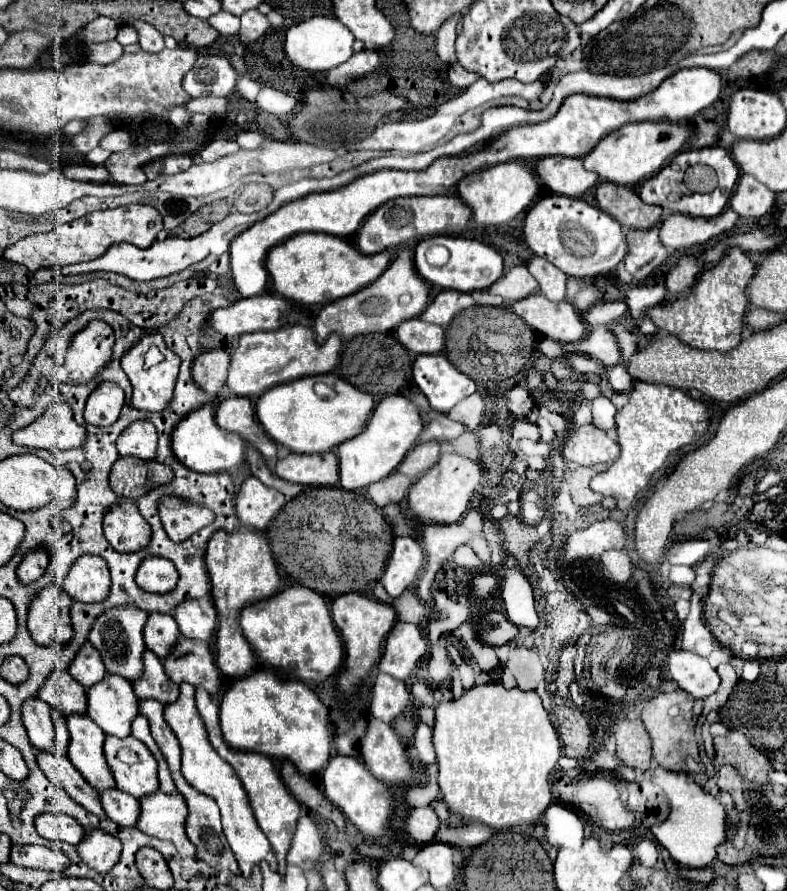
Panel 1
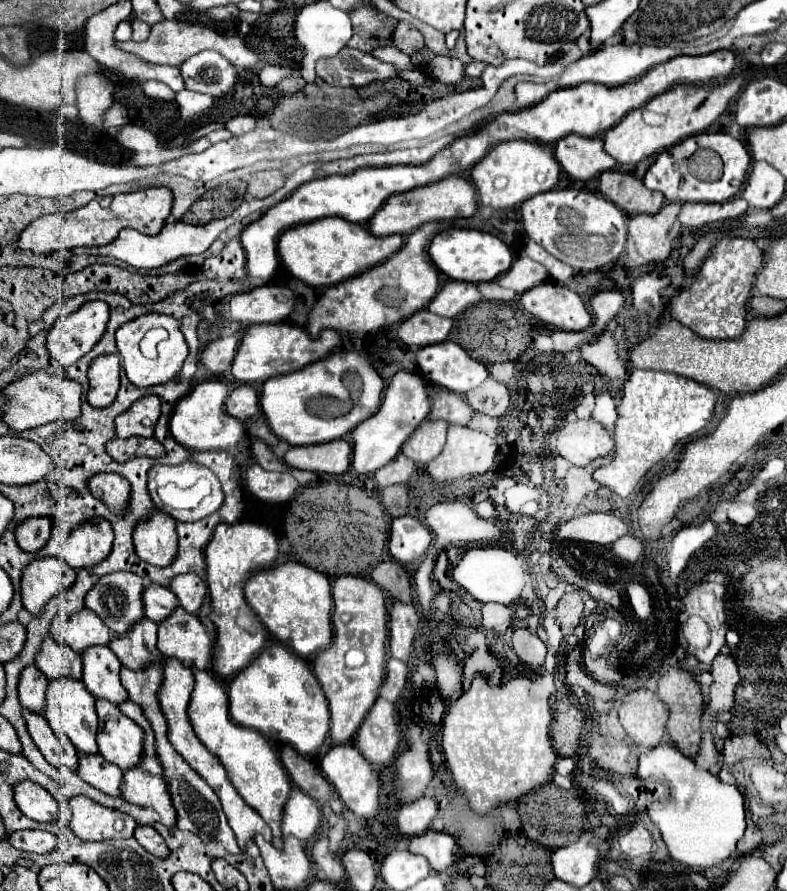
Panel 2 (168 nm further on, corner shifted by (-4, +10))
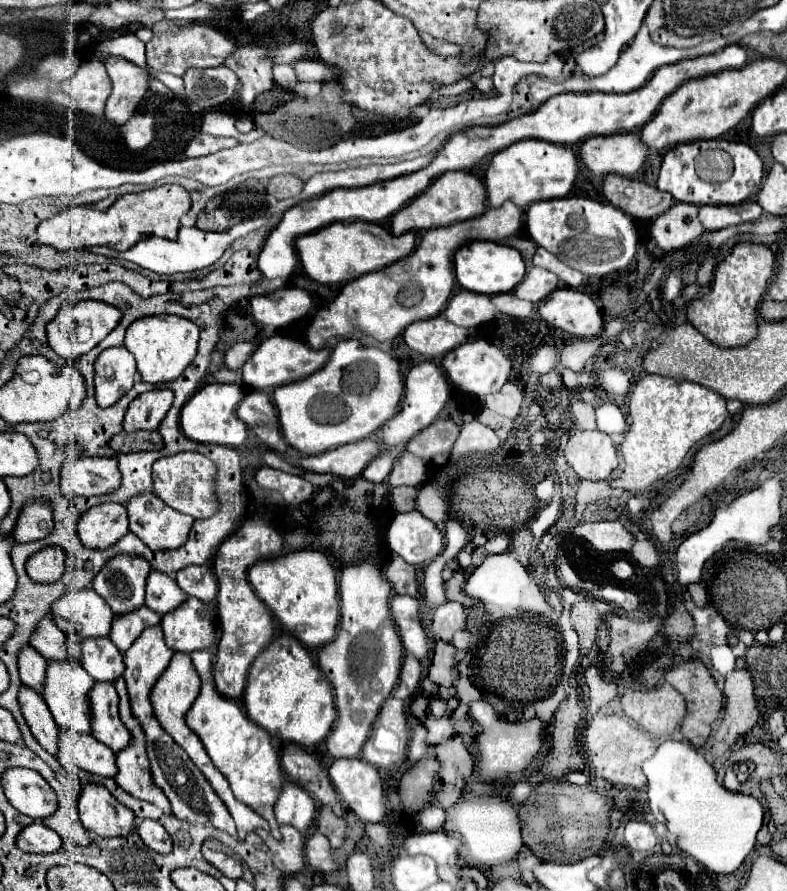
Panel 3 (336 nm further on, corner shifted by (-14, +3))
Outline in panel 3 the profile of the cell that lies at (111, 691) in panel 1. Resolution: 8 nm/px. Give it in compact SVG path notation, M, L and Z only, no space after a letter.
M106 638L80 640L80 662L84 670L98 682L114 682L124 672L122 652Z

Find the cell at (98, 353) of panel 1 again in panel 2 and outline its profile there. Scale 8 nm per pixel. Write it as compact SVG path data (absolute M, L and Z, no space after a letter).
M90 301L76 313L60 317L48 333L52 357L66 369L82 359L102 339L108 325L108 305Z

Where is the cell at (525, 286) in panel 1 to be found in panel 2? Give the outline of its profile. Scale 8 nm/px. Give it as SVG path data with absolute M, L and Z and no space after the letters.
M520 255L512 263L512 267L506 273L502 273L502 277L498 277L496 281L498 281L498 285L514 289L518 295L522 295L524 291L532 289L534 285L540 285L546 279L548 279L548 273L546 273L544 265L532 261L526 255Z

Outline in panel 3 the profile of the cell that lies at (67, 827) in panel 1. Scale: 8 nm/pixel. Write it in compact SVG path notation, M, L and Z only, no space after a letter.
M8 768L2 774L2 786L8 802L32 820L54 814L58 800L48 782L30 768Z

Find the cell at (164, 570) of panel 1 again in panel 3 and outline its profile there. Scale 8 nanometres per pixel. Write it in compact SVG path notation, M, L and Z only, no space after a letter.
M142 492L142 496L134 496L132 500L128 500L126 508L128 508L130 532L134 532L152 550L174 550L174 548L180 548L188 540L190 528L194 524L192 516L176 512L174 508L164 504L154 492Z

